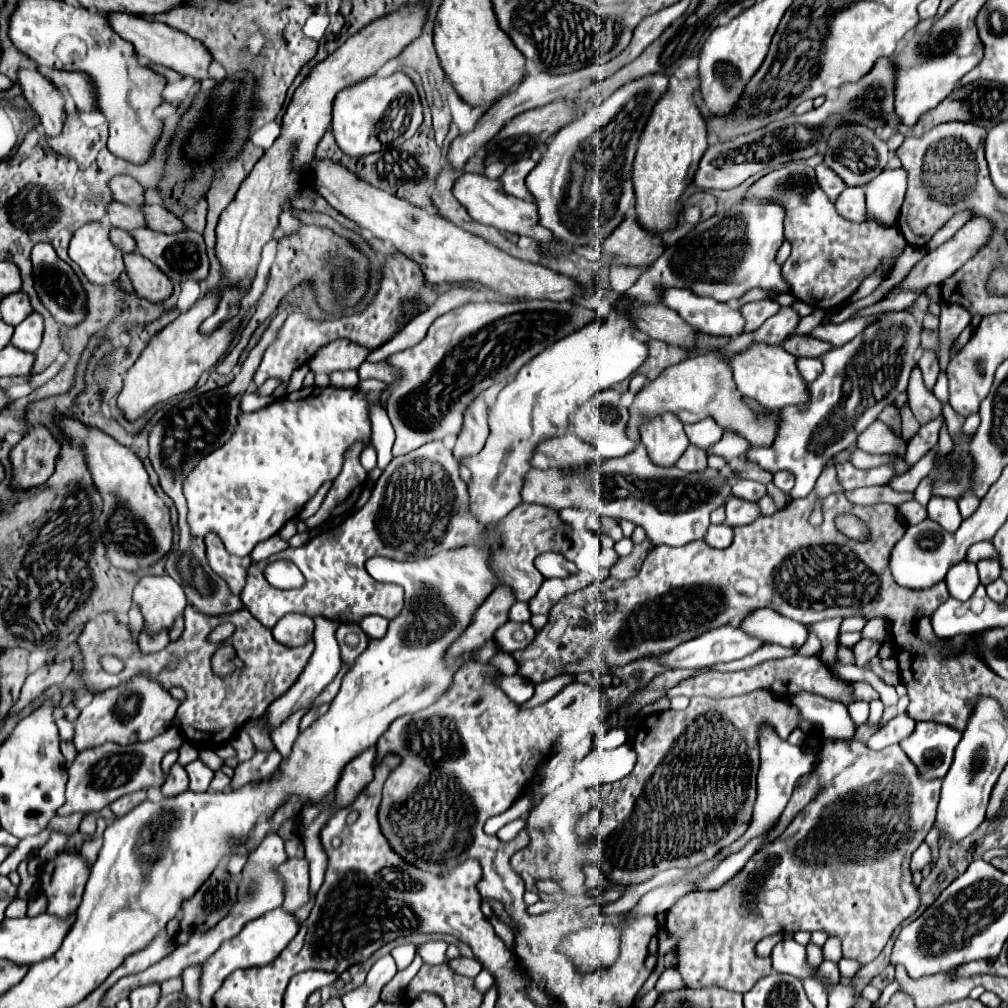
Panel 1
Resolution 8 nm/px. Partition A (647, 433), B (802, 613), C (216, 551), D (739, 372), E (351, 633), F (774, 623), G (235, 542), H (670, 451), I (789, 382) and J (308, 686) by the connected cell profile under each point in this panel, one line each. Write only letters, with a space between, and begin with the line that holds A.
A H
B
C
D I
E
F
G
J

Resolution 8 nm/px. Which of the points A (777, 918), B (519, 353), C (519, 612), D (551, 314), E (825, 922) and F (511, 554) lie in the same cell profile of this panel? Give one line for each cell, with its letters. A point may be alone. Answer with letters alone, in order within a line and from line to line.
A E
B D
C
F

